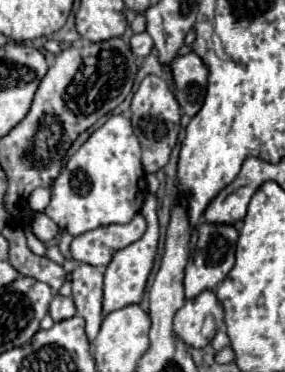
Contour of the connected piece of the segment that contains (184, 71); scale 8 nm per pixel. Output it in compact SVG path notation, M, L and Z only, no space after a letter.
M194 52L178 56L172 64L172 74L176 82L174 96L178 104L182 106L184 114L194 116L202 108L208 82L208 70L202 58L198 58Z

